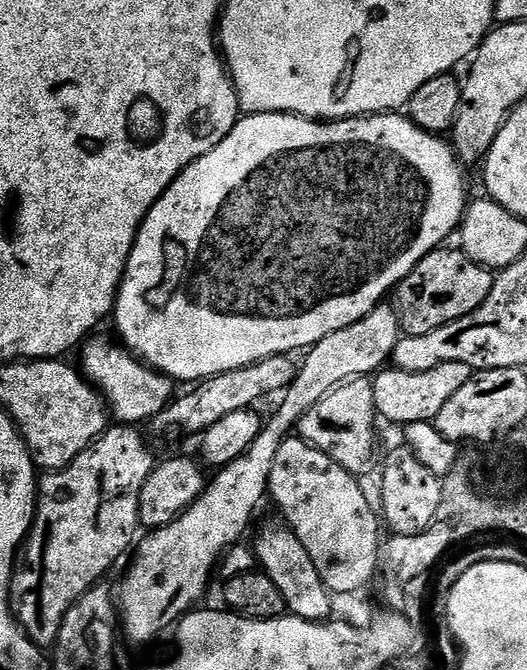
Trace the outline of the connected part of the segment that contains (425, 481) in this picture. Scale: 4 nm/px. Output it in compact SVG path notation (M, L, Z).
M399 447L384 460L378 508L387 531L389 528L390 531L404 536L403 538L411 538L425 532L430 522L434 522L434 514L438 514L438 506L442 506L444 485L441 477L434 475L431 470L426 470L426 466L422 466L422 462L418 462L418 458L413 456L407 447Z

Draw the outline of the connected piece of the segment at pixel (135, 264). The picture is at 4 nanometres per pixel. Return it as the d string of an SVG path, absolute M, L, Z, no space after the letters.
M253 112L251 114L241 115L235 126L230 130L230 134L226 134L226 138L222 138L222 142L218 142L218 146L214 146L214 150L210 150L205 156L195 160L160 195L156 205L150 209L146 214L146 218L141 222L140 233L136 235L136 241L130 250L130 258L124 271L124 281L120 283L120 293L116 296L114 321L116 320L116 332L120 335L119 343L127 348L132 355L144 361L148 367L155 368L156 371L161 372L163 376L168 376L174 382L180 382L180 380L192 380L191 382L209 380L211 376L217 376L230 370L245 368L251 364L262 362L271 356L286 356L296 354L296 351L299 353L301 350L307 350L312 345L322 342L322 338L326 338L326 334L334 334L334 330L342 330L346 326L350 326L354 322L366 318L366 314L374 311L376 305L387 297L384 296L387 292L389 295L395 289L396 285L401 284L416 269L418 262L422 262L422 258L426 258L426 254L430 254L435 248L441 247L447 241L444 239L451 232L453 235L459 229L460 221L463 220L465 211L470 203L468 184L464 181L464 172L466 172L465 165L461 164L459 156L456 155L451 143L447 139L422 130L413 120L408 119L407 115L404 114L369 114L367 116L357 116L347 120L334 120L331 122L306 120L302 116L293 116L287 112Z

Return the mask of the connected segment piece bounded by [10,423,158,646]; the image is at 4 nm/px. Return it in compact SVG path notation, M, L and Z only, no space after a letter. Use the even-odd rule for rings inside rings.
M130 424L109 426L89 448L74 458L74 462L39 477L36 519L18 553L10 593L16 623L24 629L25 637L37 646L55 645L68 609L105 579L112 563L128 547L133 547L136 532L141 531L138 502L142 486L146 486L146 478L150 478L158 460L152 457L140 431L139 427Z

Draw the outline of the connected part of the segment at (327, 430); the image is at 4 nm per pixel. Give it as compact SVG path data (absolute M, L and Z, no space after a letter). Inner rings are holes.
M356 376L340 384L330 396L324 396L300 419L299 439L313 444L322 454L334 458L338 466L348 472L360 474L360 471L372 460L372 451L376 448L376 420L378 413L374 402L372 380L367 376Z

